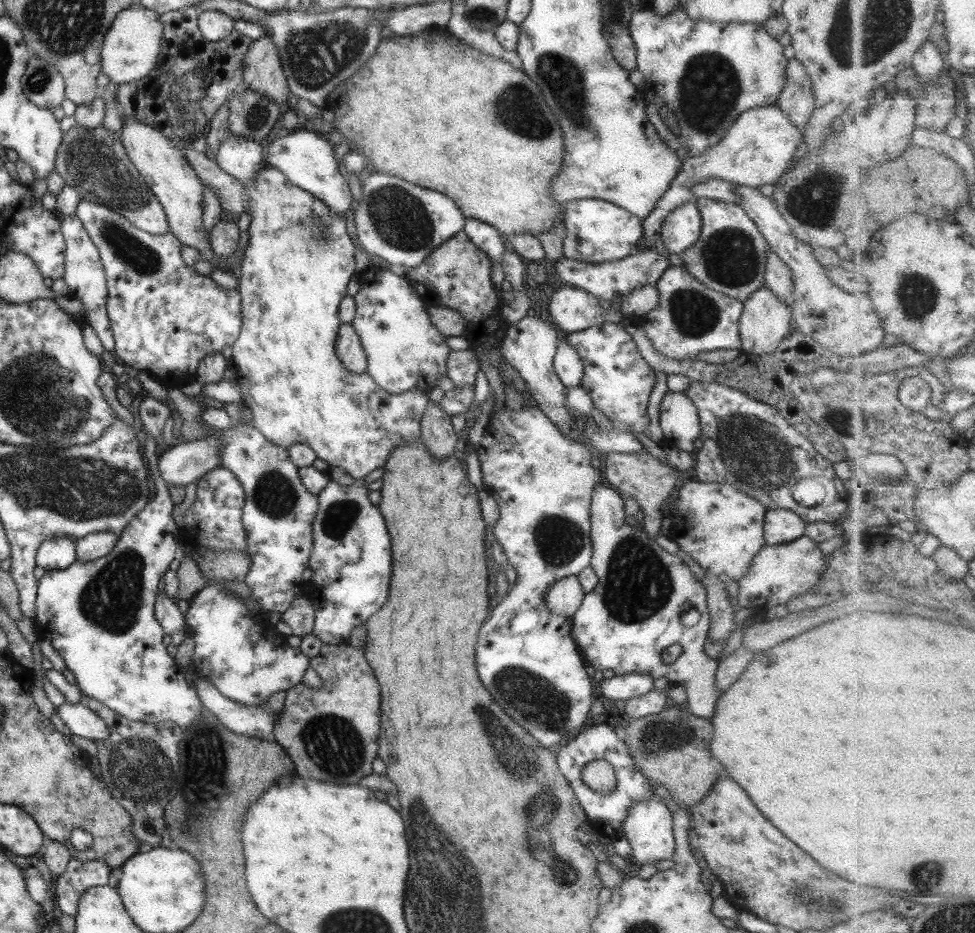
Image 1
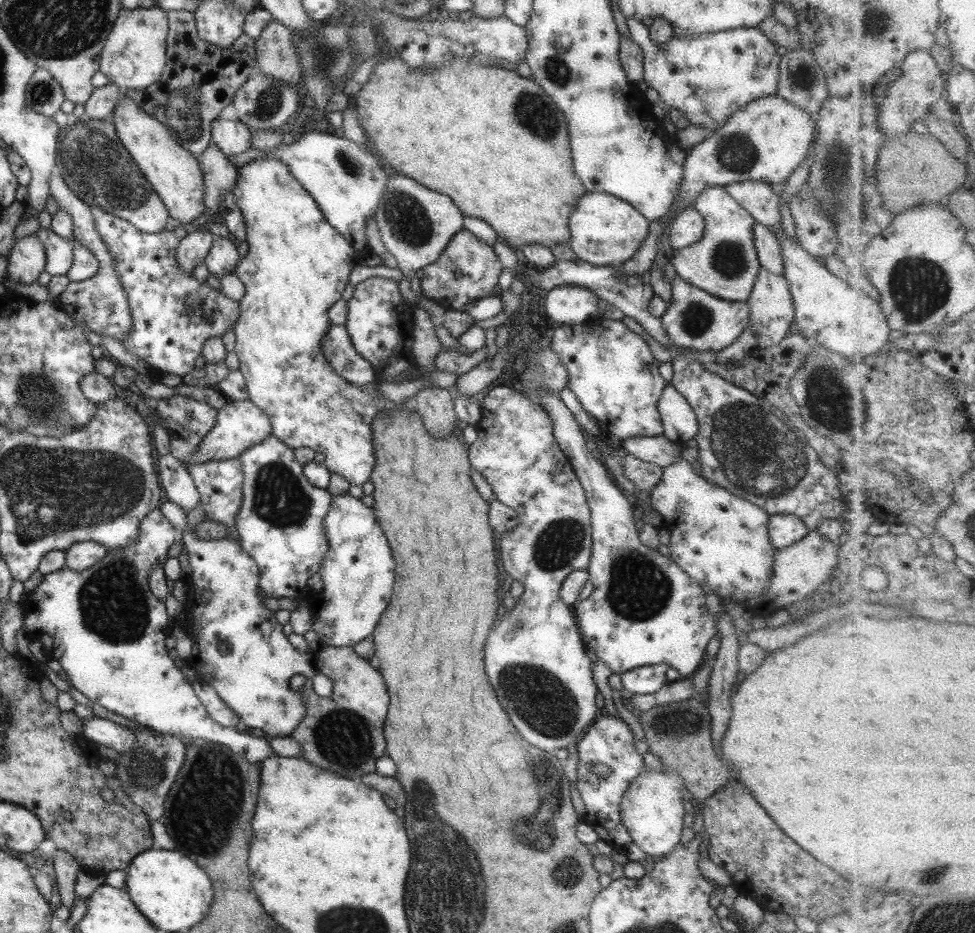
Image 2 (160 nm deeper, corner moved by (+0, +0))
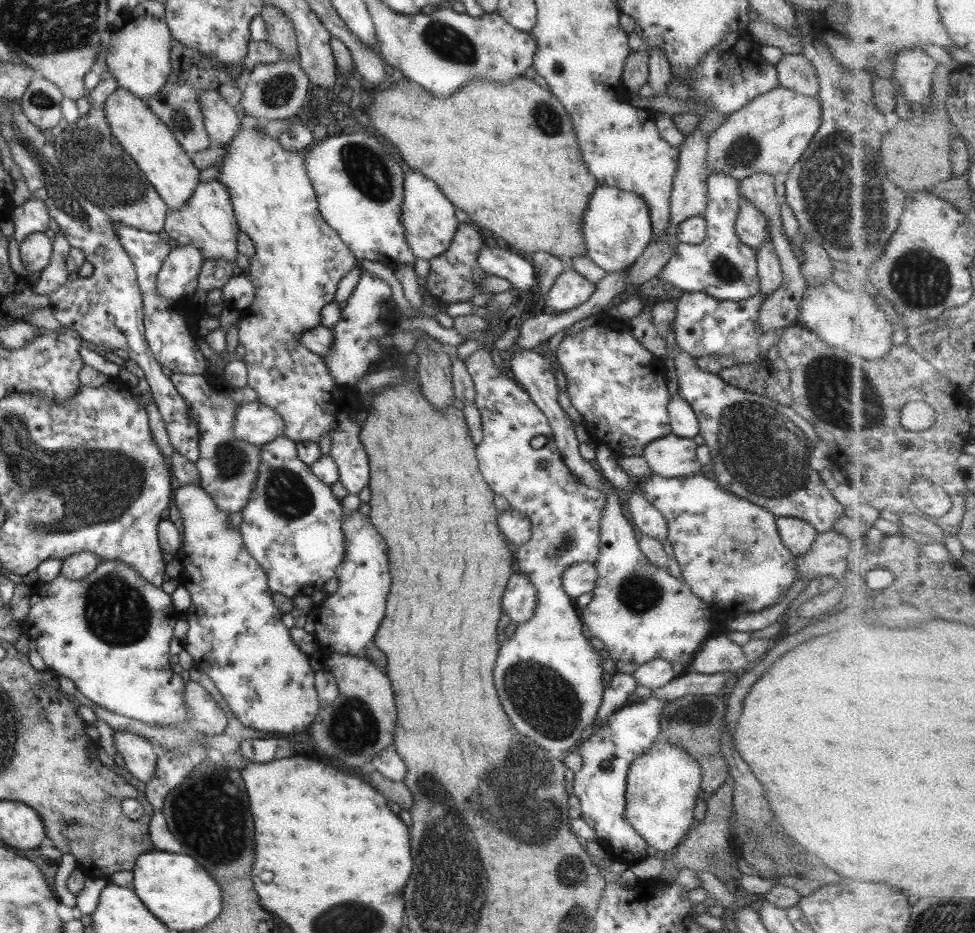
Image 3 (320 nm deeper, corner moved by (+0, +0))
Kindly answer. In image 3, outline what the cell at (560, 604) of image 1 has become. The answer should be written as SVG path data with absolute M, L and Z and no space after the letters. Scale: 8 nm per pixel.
M573 563L566 566L561 573L562 589L571 600L576 600L581 594L591 592L596 584L594 563Z

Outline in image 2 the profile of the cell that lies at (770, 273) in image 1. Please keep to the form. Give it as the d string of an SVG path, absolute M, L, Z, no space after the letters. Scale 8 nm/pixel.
M753 223L751 227L752 241L760 268L776 275L783 273L781 248L774 233L763 224Z

